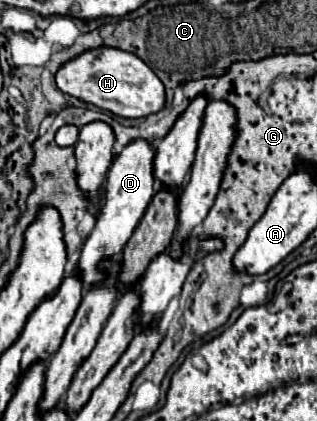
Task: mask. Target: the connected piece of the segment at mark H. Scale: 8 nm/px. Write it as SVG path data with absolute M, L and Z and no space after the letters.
M111 47L85 51L77 59L65 63L57 71L57 87L79 101L91 103L103 111L111 111L123 119L149 117L165 107L165 85L161 79L137 55Z

